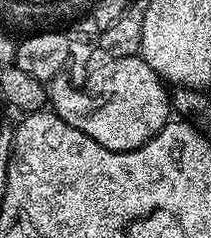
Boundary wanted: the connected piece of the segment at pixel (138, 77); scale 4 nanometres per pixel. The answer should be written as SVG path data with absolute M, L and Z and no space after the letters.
M143 57L111 58L104 66L96 65L77 92L72 91L66 77L54 79L49 86L49 106L61 116L61 120L73 124L73 128L97 140L97 144L110 150L136 150L138 146L144 146L154 134L161 132L161 128L172 117L173 98L171 94L167 95L166 88L164 80Z

